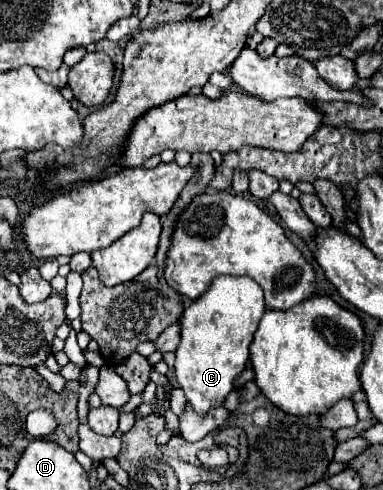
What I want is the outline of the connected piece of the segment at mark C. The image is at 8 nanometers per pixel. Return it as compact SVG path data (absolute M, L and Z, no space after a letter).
M220 275L212 281L212 287L192 301L182 317L182 341L176 349L174 375L190 407L198 415L208 415L210 409L222 407L228 393L234 389L234 381L246 369L250 361L250 343L254 331L264 315L262 287L250 277Z

